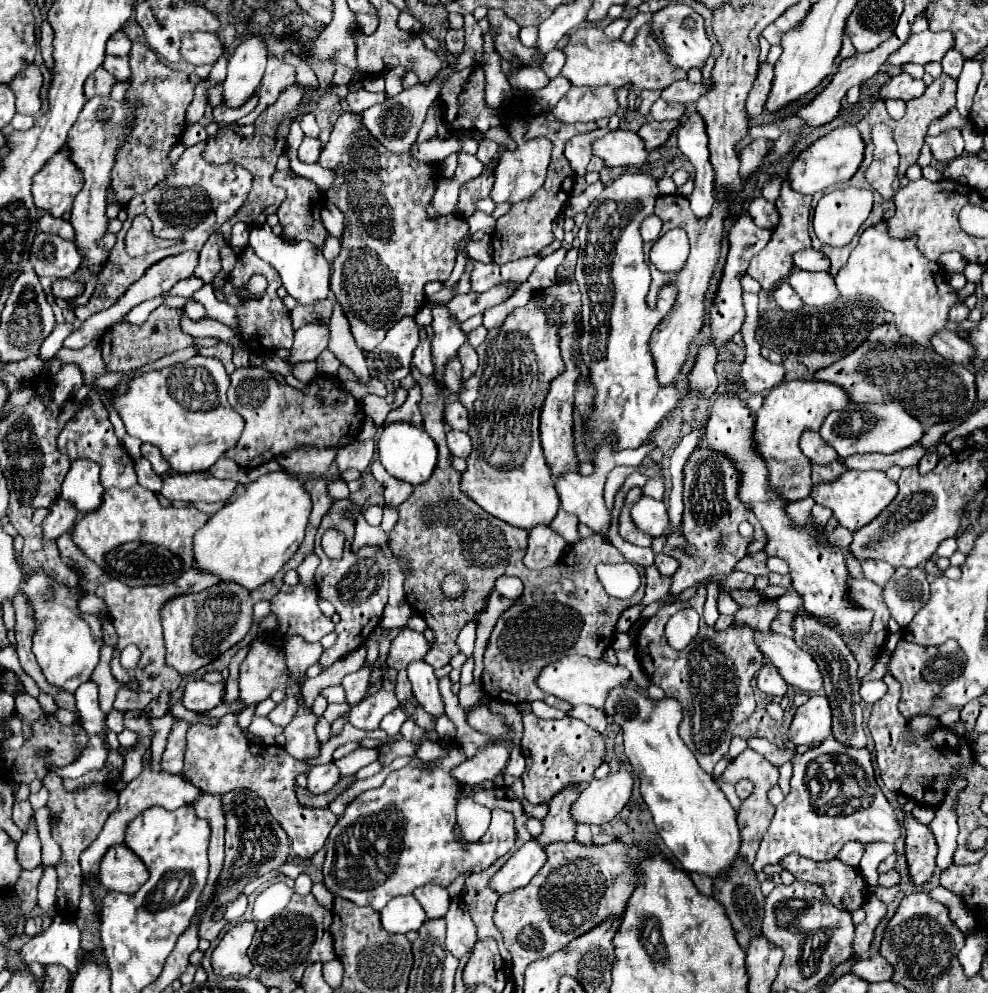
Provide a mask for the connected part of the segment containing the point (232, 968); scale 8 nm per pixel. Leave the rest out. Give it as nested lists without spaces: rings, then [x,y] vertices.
[[[238,922],[228,930],[228,934],[212,952],[212,968],[216,976],[248,976],[248,972],[252,970],[248,946],[254,932],[254,922]]]

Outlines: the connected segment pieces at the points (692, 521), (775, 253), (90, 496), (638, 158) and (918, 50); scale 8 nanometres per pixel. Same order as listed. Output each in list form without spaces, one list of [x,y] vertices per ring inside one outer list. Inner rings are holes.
[[[702,446],[692,452],[684,468],[684,536],[690,544],[696,546],[696,554],[688,556],[680,550],[674,550],[672,556],[680,562],[680,568],[674,572],[672,592],[678,594],[686,586],[694,586],[698,580],[712,574],[728,574],[734,564],[744,556],[746,538],[738,534],[738,524],[748,520],[754,526],[754,538],[762,538],[764,530],[750,508],[742,506],[738,500],[738,476],[730,468],[730,460],[722,460],[716,452]],[[720,540],[724,544],[720,546]]]
[[[784,180],[782,184],[782,192],[780,192],[780,198],[776,200],[776,208],[778,208],[778,214],[780,214],[780,222],[768,242],[768,246],[758,252],[750,266],[748,266],[748,272],[754,280],[760,282],[762,286],[762,292],[768,296],[774,292],[774,288],[792,274],[792,268],[794,268],[794,260],[792,256],[798,252],[798,250],[804,250],[804,248],[810,248],[812,246],[812,240],[808,236],[808,212],[810,212],[810,200],[812,196],[804,196],[796,190],[790,188],[790,180]]]
[[[74,460],[62,484],[62,498],[70,500],[80,514],[92,514],[102,506],[104,488],[100,484],[100,468],[92,460]]]
[[[614,130],[594,142],[594,154],[600,156],[608,168],[642,168],[648,162],[644,140],[632,130]]]
[[[922,32],[922,34],[912,34],[910,40],[890,56],[892,66],[900,66],[904,62],[916,62],[916,64],[926,64],[926,62],[940,62],[948,50],[954,48],[954,34],[952,32]]]

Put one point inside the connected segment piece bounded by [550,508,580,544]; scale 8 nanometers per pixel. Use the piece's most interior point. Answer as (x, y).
(567, 526)

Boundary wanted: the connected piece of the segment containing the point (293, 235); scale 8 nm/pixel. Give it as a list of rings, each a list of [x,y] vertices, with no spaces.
[[[274,172],[272,184],[286,190],[286,198],[278,208],[278,218],[280,218],[280,224],[284,226],[282,238],[284,240],[296,240],[296,242],[298,240],[310,240],[310,242],[322,246],[324,238],[326,238],[326,228],[322,226],[320,210],[322,210],[326,200],[324,200],[324,194],[318,190],[318,186],[312,180],[294,178],[292,172]]]

